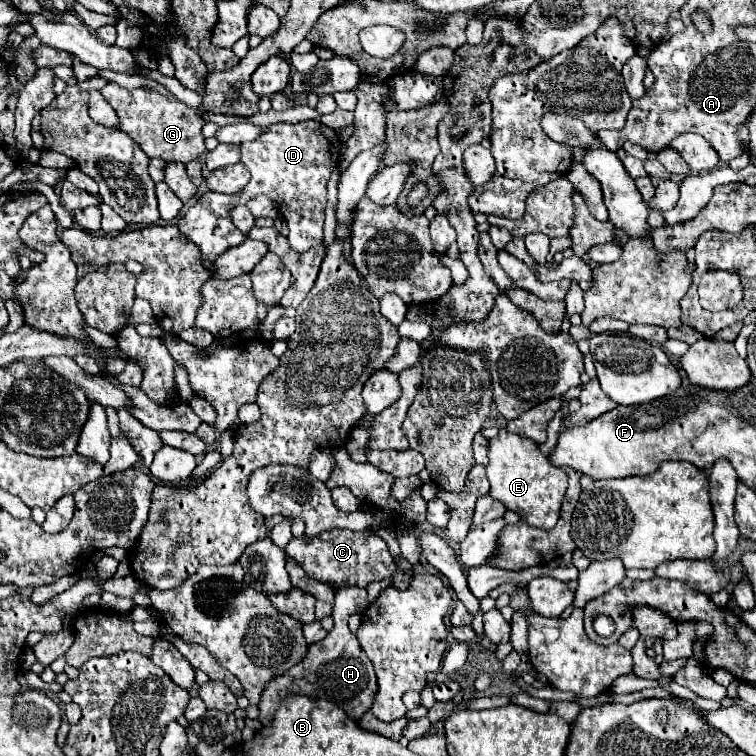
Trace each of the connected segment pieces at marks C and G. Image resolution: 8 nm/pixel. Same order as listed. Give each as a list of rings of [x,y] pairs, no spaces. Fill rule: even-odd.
[[[338,528],[338,530],[322,532],[320,536],[316,536],[312,540],[306,536],[300,536],[300,538],[292,538],[284,550],[290,558],[294,558],[298,564],[302,564],[302,568],[306,570],[306,574],[310,574],[310,578],[322,580],[326,584],[368,586],[374,580],[392,578],[392,586],[402,588],[402,586],[406,586],[406,582],[410,582],[410,578],[402,578],[402,574],[398,574],[398,578],[394,578],[394,560],[388,552],[386,542],[374,530],[354,532],[354,530]]]
[[[108,84],[102,88],[102,96],[120,116],[120,130],[124,130],[144,152],[148,158],[160,158],[166,162],[190,162],[200,158],[206,150],[202,150],[202,126],[200,112],[196,108],[186,106],[174,94],[164,96],[150,86],[140,86],[134,90],[126,90],[118,84]]]

